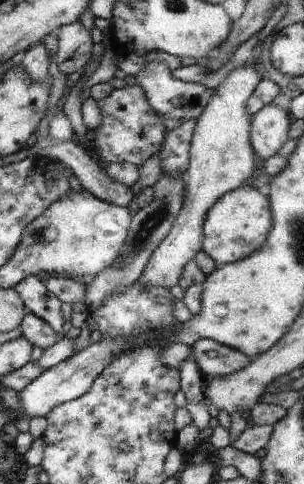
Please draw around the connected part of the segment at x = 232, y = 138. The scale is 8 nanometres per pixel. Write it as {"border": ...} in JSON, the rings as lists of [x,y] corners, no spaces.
{"border":[[[258,62],[254,65],[235,68],[215,88],[214,98],[196,121],[191,148],[190,168],[187,171],[187,191],[183,209],[179,212],[171,233],[155,250],[140,282],[146,288],[170,288],[178,285],[185,266],[202,250],[206,215],[214,203],[230,191],[245,185],[255,171],[255,148],[250,131],[252,115],[248,112],[248,101],[257,86],[266,79]]]}

